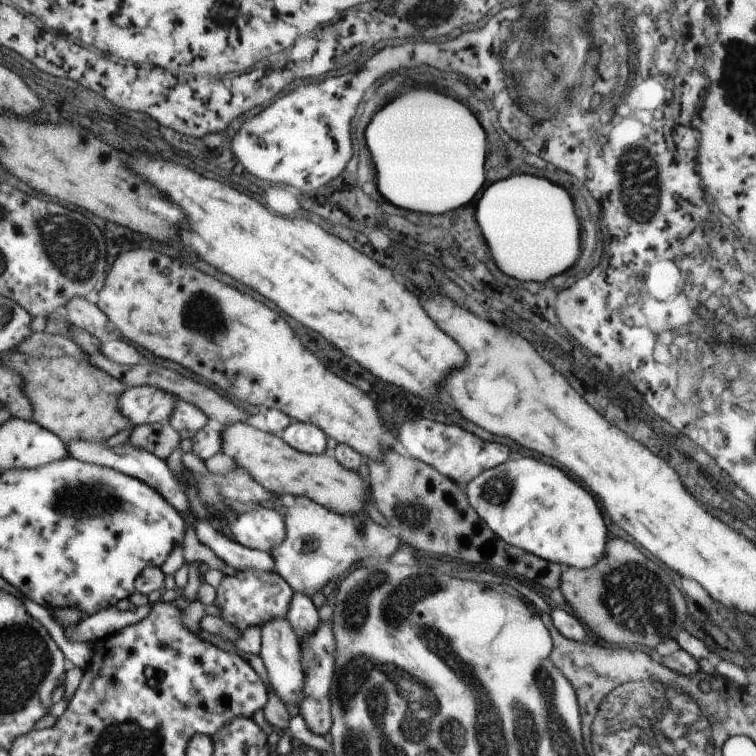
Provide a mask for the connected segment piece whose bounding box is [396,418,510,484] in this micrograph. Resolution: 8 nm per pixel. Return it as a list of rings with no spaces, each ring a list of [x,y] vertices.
[[[424,418],[406,420],[398,428],[396,440],[400,450],[408,457],[414,457],[433,466],[438,469],[438,472],[453,478],[458,484],[472,482],[484,471],[506,462],[510,456],[510,450],[506,446],[500,446],[494,442],[484,442],[478,436],[474,436],[458,426],[448,426],[448,424],[440,424],[440,422],[432,422],[432,420],[424,420]]]

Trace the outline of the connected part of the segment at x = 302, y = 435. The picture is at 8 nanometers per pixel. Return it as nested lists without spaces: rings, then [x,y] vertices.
[[[292,422],[279,434],[292,448],[310,455],[322,455],[327,448],[327,436],[310,423]]]

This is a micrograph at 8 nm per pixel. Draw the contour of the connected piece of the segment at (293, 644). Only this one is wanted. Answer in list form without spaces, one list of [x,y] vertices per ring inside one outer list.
[[[278,618],[262,624],[259,656],[264,662],[270,678],[270,686],[274,690],[274,694],[278,696],[278,700],[285,706],[288,704],[299,705],[300,700],[304,698],[306,676],[302,664],[301,641],[295,629],[290,626],[288,618]]]

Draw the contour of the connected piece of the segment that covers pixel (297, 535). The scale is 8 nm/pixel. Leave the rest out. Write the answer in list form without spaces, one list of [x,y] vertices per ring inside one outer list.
[[[297,496],[294,505],[283,507],[282,512],[288,534],[285,542],[270,553],[276,572],[285,577],[296,594],[314,596],[334,578],[348,574],[360,560],[388,558],[398,548],[398,538],[392,531],[374,522],[366,512],[356,516],[337,513],[303,496]]]

